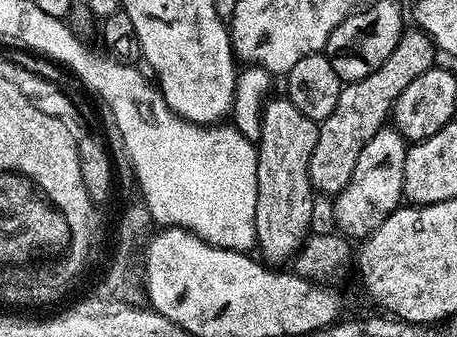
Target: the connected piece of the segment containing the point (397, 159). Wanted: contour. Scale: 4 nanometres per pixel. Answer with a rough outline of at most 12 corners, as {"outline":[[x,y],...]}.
{"outline":[[379,129],[334,198],[367,238],[400,208],[408,148]]}

